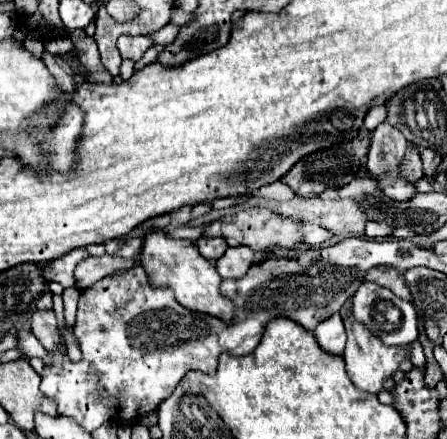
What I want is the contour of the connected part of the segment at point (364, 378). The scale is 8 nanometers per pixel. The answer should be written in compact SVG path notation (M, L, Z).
M345 315L343 321L345 321L345 331L347 331L347 345L345 345L341 357L345 359L347 375L361 391L377 395L385 387L385 381L391 379L405 361L411 359L411 347L409 345L385 347L379 337L373 337L363 325L357 325L353 321L353 317Z

